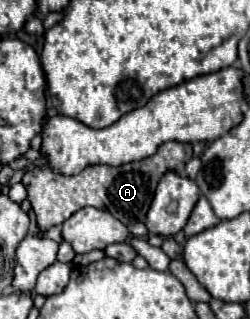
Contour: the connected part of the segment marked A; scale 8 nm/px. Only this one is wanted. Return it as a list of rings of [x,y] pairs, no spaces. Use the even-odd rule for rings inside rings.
[[[164,142],[158,152],[150,158],[128,162],[124,166],[88,166],[80,174],[66,176],[52,168],[34,168],[24,174],[22,184],[28,190],[28,200],[32,202],[32,210],[36,214],[36,224],[42,230],[50,226],[64,224],[76,210],[84,206],[94,206],[102,210],[112,210],[114,218],[132,226],[136,222],[144,222],[148,208],[154,198],[154,190],[160,178],[166,172],[184,174],[186,162],[192,158],[192,146],[188,142]]]

